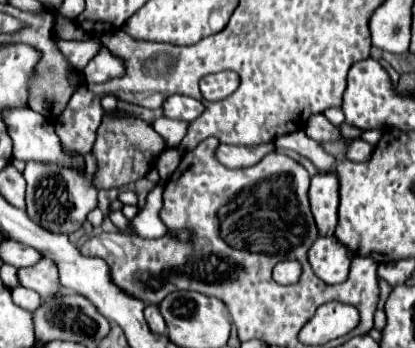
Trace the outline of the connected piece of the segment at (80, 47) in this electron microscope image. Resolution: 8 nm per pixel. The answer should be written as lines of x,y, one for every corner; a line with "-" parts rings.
54,35
56,39
56,47
62,51
62,55
68,59
68,63
76,69
84,69
86,61
90,61
98,51
98,43
92,43
92,39
88,41
64,41
58,39
58,35

